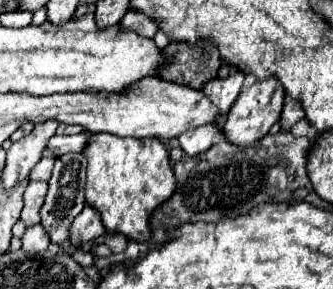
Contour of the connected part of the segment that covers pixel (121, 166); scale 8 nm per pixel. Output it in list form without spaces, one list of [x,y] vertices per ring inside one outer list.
[[[93,134],[85,150],[87,158],[87,204],[101,212],[107,232],[121,232],[129,240],[145,242],[151,236],[149,216],[175,192],[175,176],[169,152],[159,138],[121,138]]]

